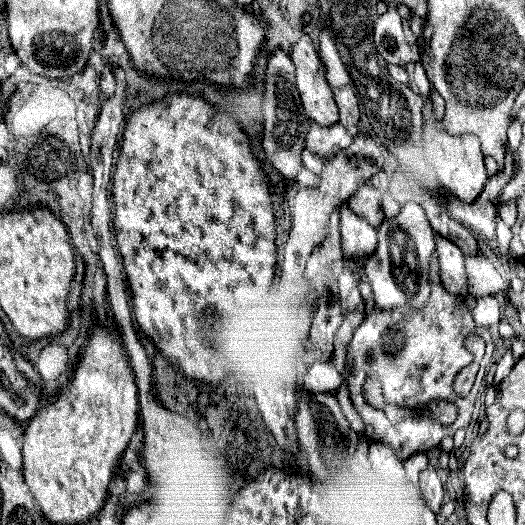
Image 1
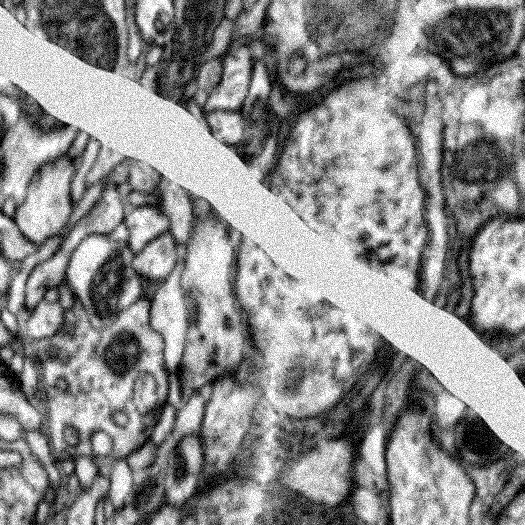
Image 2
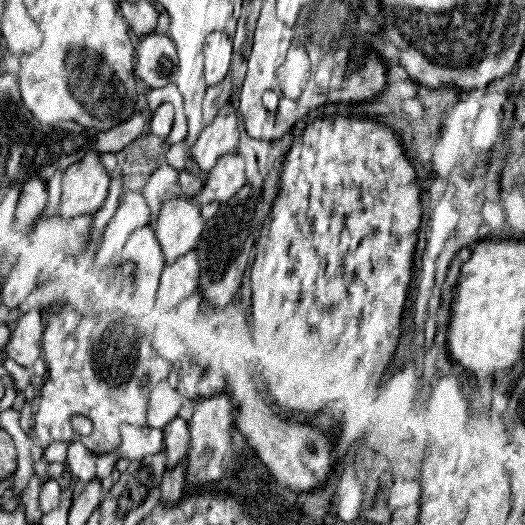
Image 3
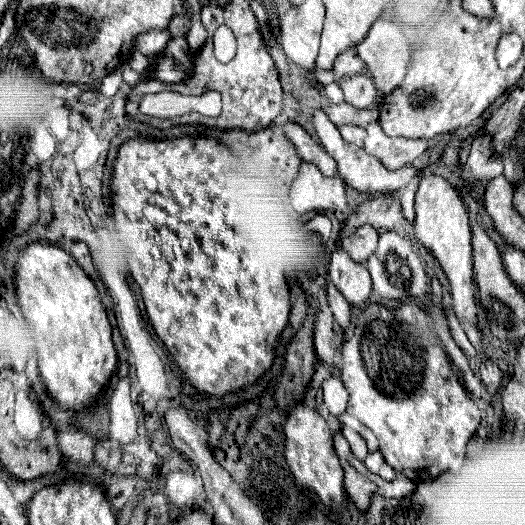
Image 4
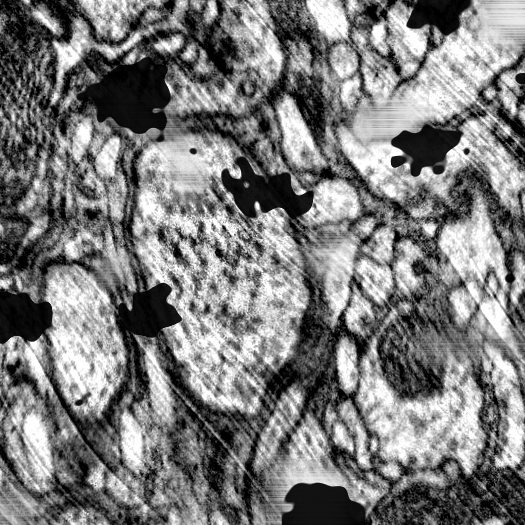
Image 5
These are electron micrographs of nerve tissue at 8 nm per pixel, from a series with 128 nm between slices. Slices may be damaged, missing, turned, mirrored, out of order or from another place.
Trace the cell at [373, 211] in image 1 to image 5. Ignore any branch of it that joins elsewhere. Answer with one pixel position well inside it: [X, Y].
[380, 248]

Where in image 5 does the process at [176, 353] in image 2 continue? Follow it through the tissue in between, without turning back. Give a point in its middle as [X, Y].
[360, 319]

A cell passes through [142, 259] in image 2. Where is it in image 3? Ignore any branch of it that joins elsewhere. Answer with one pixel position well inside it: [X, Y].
[180, 281]

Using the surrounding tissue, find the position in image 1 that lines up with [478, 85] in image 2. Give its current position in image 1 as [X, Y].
[60, 94]

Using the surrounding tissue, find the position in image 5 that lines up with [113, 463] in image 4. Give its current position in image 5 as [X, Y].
[120, 475]

